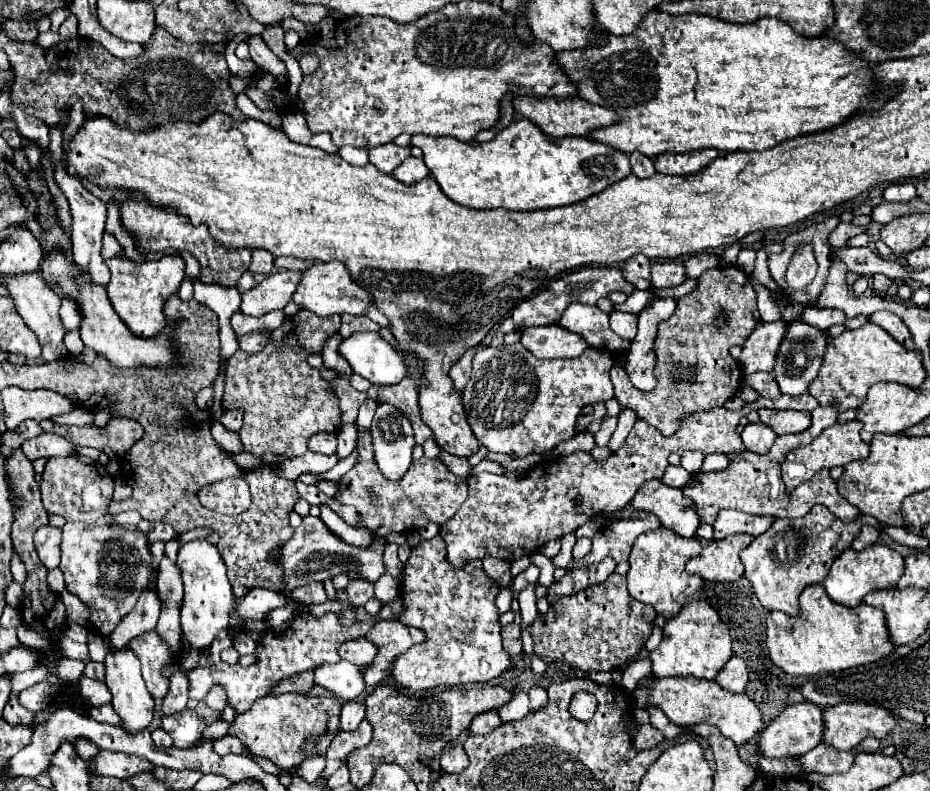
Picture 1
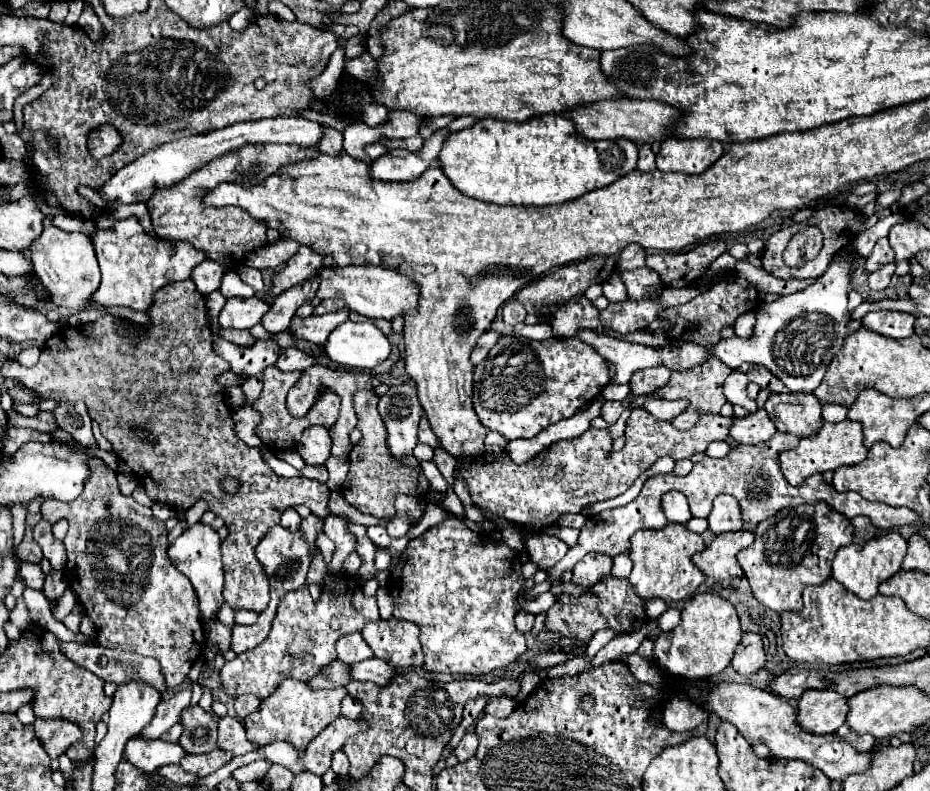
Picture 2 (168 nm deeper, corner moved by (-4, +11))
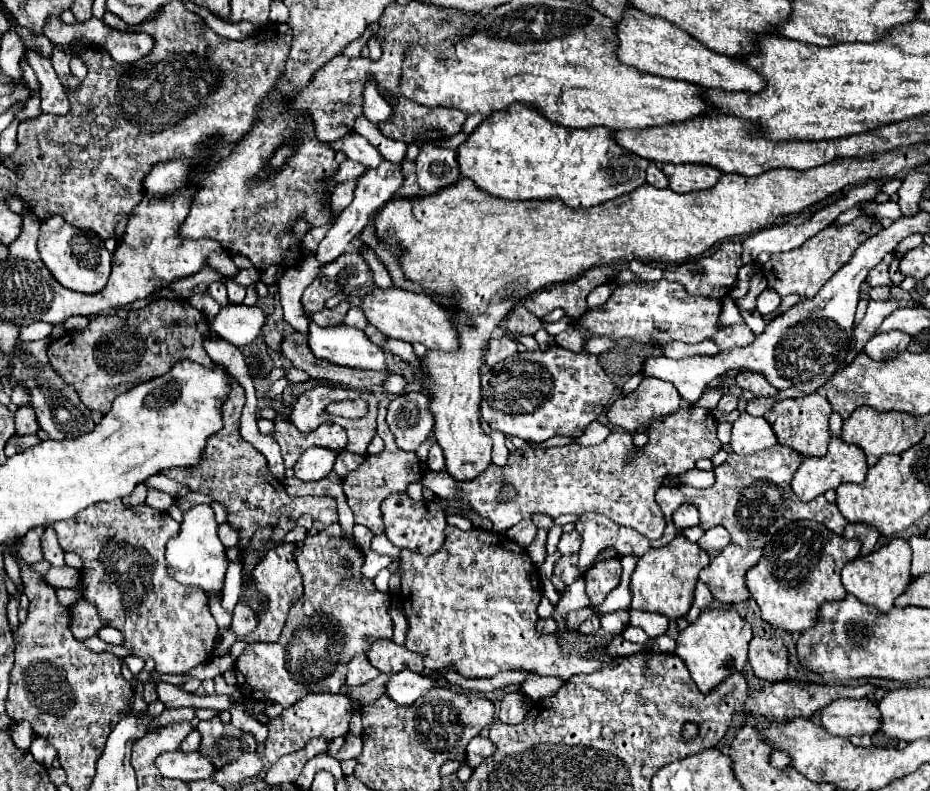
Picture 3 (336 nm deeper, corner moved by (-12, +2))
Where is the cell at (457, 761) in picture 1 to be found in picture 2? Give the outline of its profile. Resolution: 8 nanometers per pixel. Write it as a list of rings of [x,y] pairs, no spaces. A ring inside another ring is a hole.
[[[466,732],[466,736],[460,740],[458,748],[454,750],[454,754],[458,756],[458,760],[470,760],[476,754],[478,748],[478,734],[476,732]]]

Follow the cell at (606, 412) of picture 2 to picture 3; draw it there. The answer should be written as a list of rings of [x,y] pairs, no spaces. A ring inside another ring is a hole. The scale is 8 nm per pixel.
[[[644,377],[634,393],[616,399],[608,407],[606,417],[612,425],[622,427],[628,433],[636,433],[648,427],[652,421],[678,411],[678,403],[680,395],[672,383]]]

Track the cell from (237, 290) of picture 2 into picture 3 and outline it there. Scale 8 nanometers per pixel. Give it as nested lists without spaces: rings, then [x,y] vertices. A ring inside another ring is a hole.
[[[228,281],[228,299],[230,303],[244,303],[244,297],[246,297],[246,289],[234,281]]]

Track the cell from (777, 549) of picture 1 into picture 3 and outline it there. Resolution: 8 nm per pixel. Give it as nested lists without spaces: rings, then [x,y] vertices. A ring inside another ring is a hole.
[[[806,519],[792,521],[766,543],[760,561],[746,573],[746,585],[756,599],[764,621],[776,629],[802,633],[814,627],[818,607],[824,601],[838,601],[846,597],[840,583],[840,571],[858,555],[858,539],[844,539],[822,523]]]

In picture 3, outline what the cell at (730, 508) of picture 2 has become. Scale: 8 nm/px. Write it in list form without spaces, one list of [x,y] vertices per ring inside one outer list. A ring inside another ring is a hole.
[[[724,527],[708,529],[708,531],[698,539],[698,545],[700,545],[704,551],[722,551],[728,543],[730,543],[730,533],[728,533]]]

